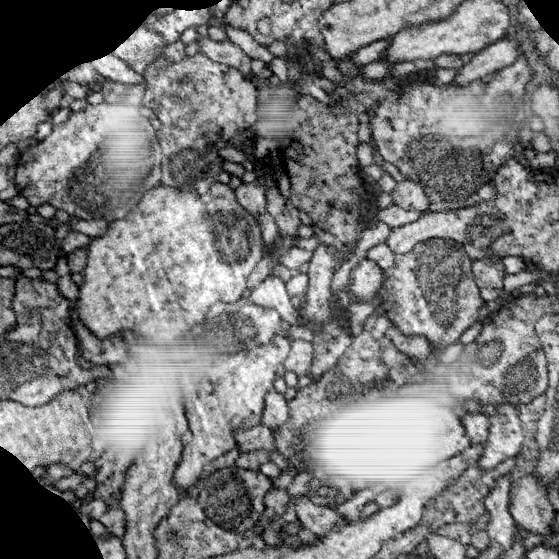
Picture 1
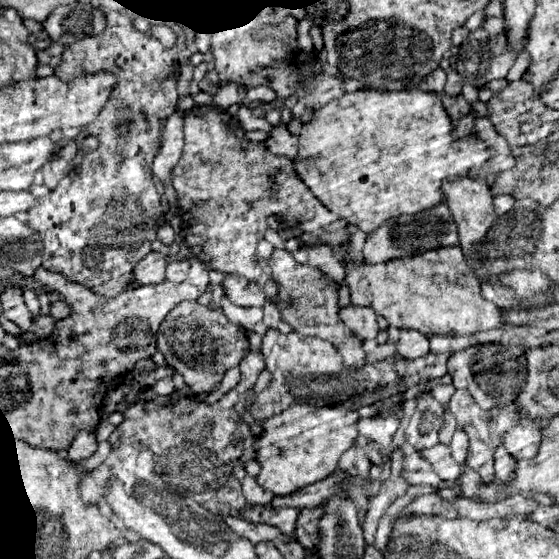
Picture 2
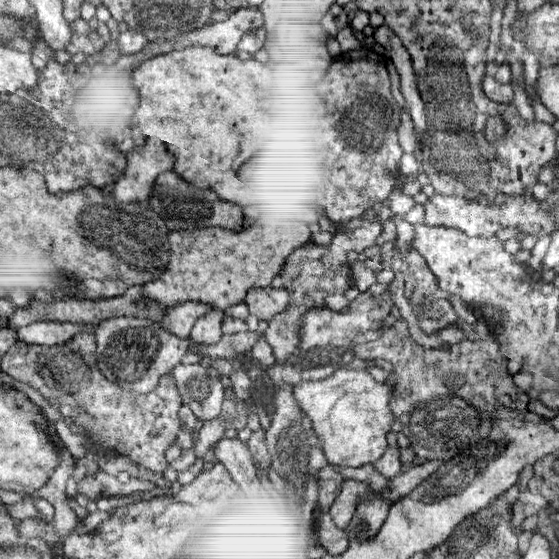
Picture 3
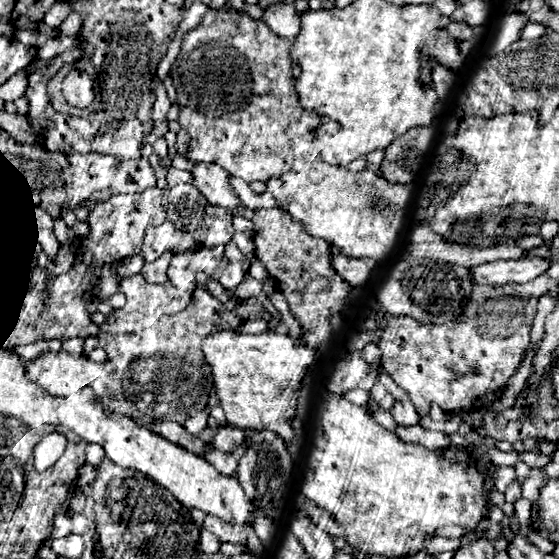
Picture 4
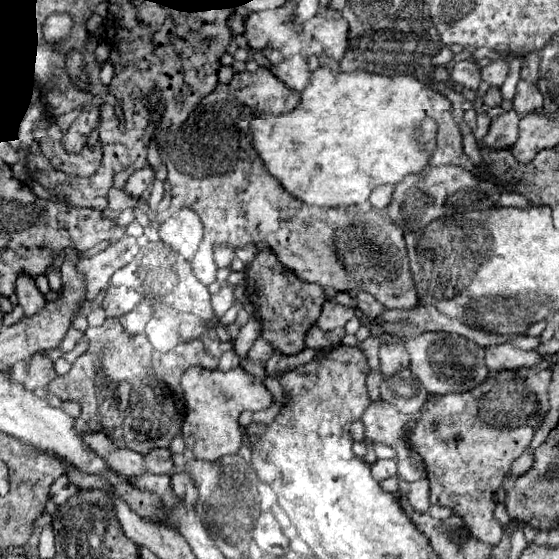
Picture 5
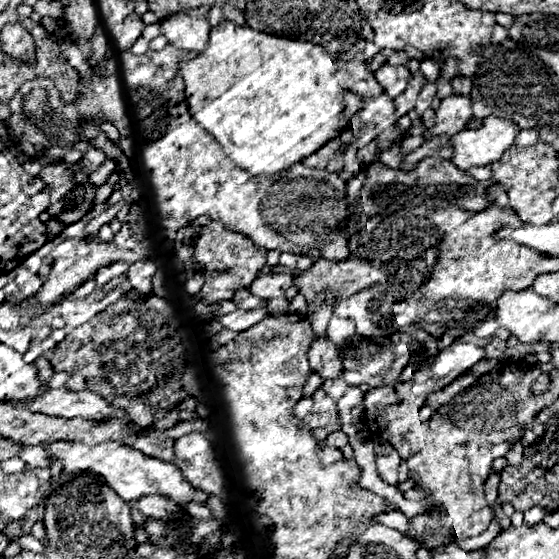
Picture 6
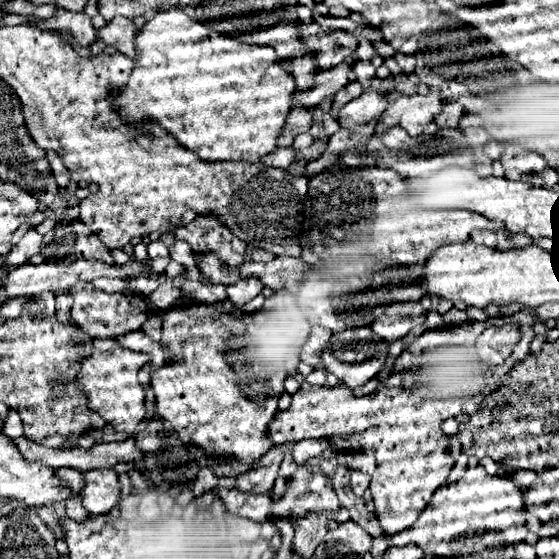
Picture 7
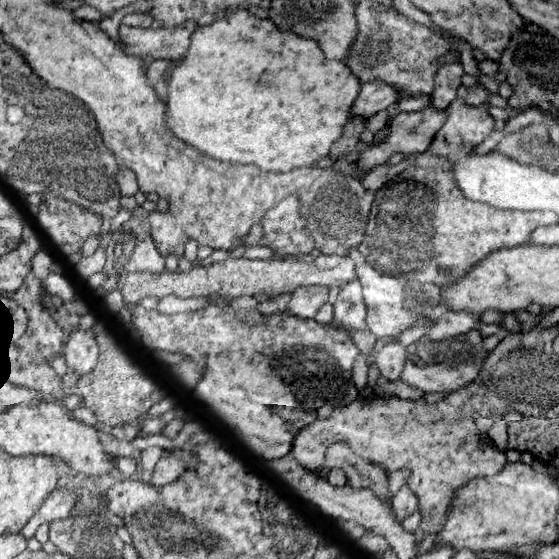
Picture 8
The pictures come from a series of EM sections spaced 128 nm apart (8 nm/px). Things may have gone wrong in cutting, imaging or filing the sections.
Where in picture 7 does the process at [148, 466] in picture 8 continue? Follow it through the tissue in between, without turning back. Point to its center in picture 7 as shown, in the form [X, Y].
[74, 511]

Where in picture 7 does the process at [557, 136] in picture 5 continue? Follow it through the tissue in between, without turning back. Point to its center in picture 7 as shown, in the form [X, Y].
[413, 113]

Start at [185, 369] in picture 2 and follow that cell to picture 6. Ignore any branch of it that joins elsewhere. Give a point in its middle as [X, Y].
[106, 272]

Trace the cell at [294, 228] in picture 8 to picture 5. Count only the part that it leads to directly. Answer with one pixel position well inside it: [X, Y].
[286, 308]

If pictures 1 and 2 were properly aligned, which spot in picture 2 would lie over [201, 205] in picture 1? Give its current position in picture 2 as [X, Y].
[334, 134]

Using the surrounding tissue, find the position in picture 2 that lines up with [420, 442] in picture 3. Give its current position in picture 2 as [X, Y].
[214, 481]

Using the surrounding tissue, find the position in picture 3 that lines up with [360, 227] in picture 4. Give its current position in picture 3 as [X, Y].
[254, 266]

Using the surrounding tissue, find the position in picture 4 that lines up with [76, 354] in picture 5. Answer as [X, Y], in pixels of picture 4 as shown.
[108, 304]

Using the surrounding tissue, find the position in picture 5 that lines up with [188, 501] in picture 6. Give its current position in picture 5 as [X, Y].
[170, 544]

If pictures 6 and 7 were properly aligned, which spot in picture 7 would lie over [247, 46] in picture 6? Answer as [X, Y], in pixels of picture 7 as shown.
[206, 53]

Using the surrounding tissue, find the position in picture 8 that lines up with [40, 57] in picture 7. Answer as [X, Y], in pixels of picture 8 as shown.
[107, 69]

